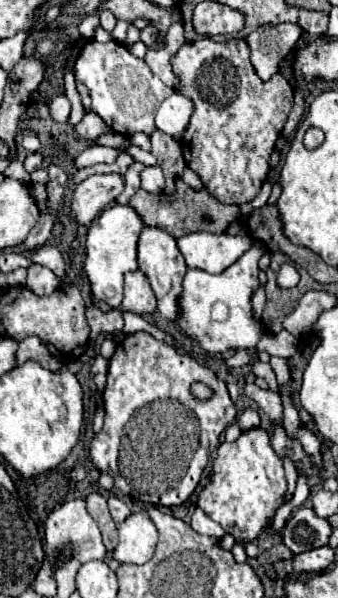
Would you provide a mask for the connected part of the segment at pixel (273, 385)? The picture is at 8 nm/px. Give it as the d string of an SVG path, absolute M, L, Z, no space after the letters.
M254 361L254 367L252 367L252 371L254 371L254 375L258 375L258 377L262 377L268 385L270 385L270 391L274 391L274 393L278 393L278 383L276 383L276 375L274 375L274 371L272 371L272 367L270 365L266 365L266 363L262 363L262 361Z

